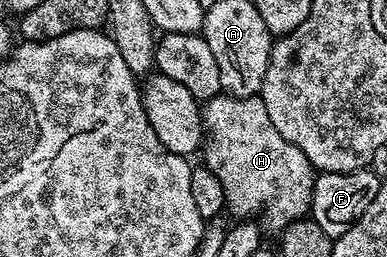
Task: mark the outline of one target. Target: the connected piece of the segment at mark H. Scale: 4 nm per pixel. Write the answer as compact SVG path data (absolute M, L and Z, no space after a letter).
M219 95L201 106L202 128L204 130L204 154L206 153L205 168L220 179L220 187L224 187L226 209L234 219L254 219L257 213L262 213L261 224L274 232L281 234L291 223L305 218L310 211L312 195L314 194L314 178L316 170L314 164L276 127L272 127L272 119L268 117L268 107L264 107L261 96L231 97Z

